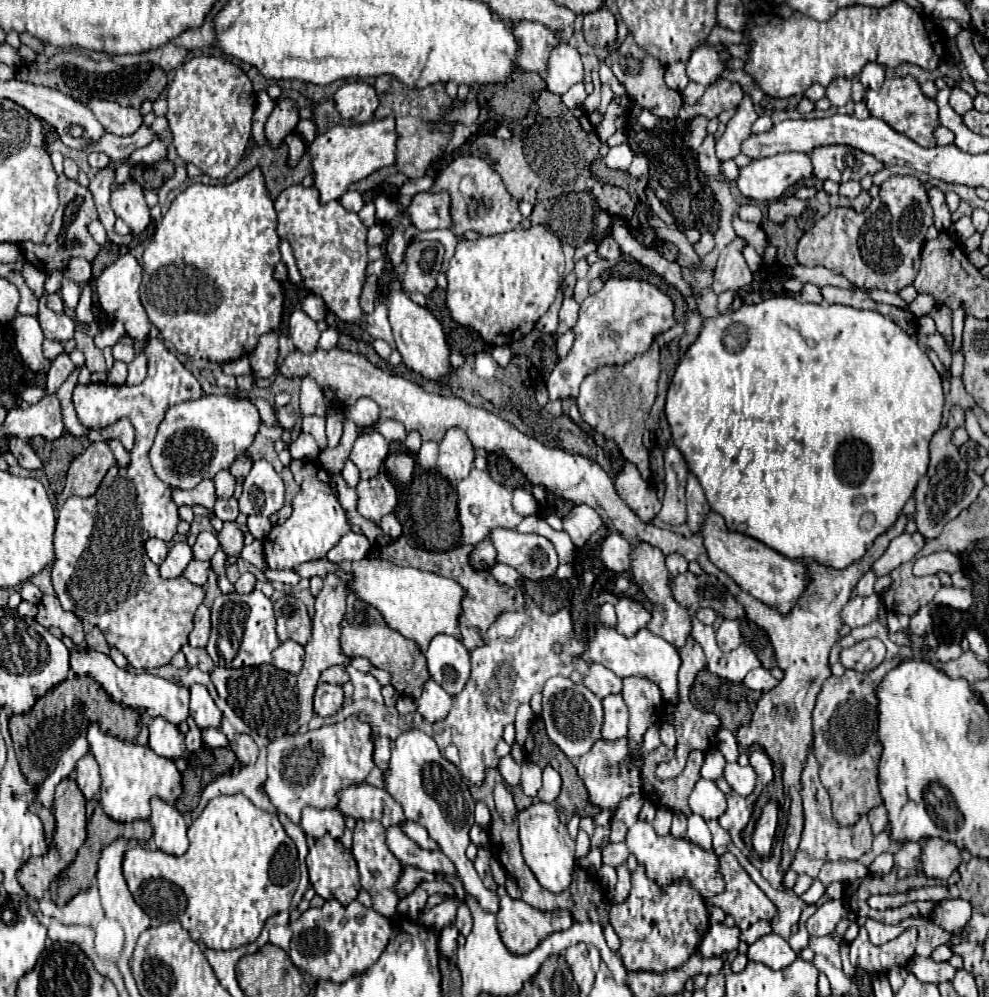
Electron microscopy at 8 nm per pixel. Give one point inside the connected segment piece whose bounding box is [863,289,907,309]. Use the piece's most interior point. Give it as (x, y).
(880, 296)

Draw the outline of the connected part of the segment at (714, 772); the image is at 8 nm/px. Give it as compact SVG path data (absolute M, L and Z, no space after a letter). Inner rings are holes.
M715 749L715 751L709 751L707 757L705 757L705 763L701 767L701 777L703 779L711 779L711 781L717 781L719 777L723 777L723 769L725 769L725 757Z

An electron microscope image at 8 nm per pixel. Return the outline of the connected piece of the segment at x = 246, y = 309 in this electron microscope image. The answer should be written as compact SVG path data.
M261 169L249 171L245 177L233 181L231 185L203 185L195 183L187 187L183 193L179 193L167 213L163 215L163 221L157 225L157 231L153 239L149 241L145 253L143 253L143 279L141 279L141 303L149 315L149 321L161 331L163 339L171 341L177 351L189 355L189 357L203 357L213 363L229 363L239 359L245 353L251 353L259 341L259 337L271 329L279 327L281 311L283 311L283 291L281 283L273 279L273 267L281 261L279 253L279 235L277 235L277 213L273 209L273 201L267 197L265 181L261 175Z

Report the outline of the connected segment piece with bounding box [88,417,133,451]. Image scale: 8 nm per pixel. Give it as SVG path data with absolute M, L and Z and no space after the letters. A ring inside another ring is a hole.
M119 419L117 423L113 423L111 427L107 427L104 430L90 430L88 438L91 442L119 439L123 443L123 447L127 451L133 449L133 425L129 423L129 419Z

